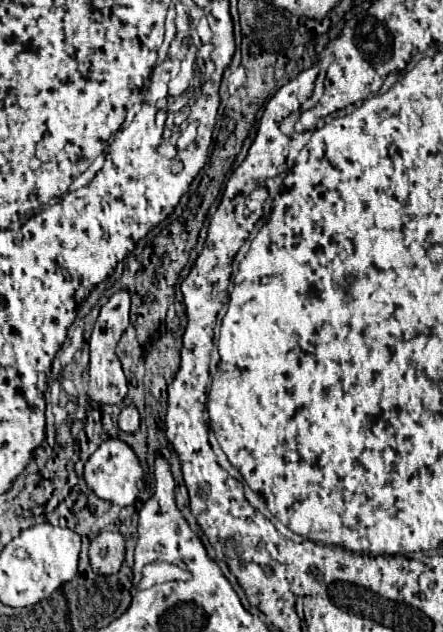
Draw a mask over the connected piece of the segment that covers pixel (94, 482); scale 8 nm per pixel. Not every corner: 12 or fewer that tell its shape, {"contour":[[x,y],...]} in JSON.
{"contour":[[109,439],[85,463],[97,497],[119,507],[145,489],[135,451]]}

